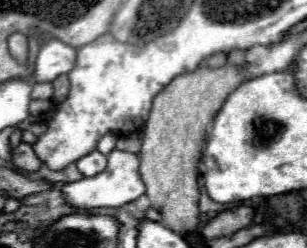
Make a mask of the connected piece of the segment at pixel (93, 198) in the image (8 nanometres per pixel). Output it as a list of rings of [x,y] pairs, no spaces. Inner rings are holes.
[[[112,150],[108,154],[108,168],[102,174],[96,174],[92,178],[82,178],[78,182],[70,182],[62,188],[62,194],[70,206],[92,210],[92,208],[112,208],[112,206],[124,206],[128,202],[138,200],[144,194],[144,182],[140,180],[138,172],[138,156],[124,150]]]

